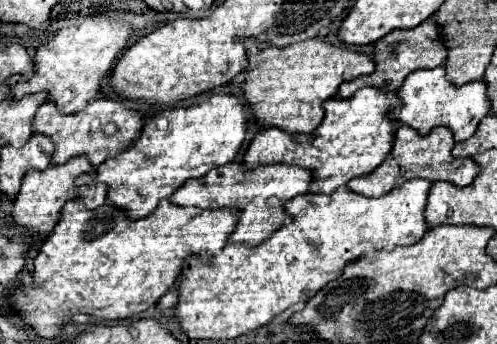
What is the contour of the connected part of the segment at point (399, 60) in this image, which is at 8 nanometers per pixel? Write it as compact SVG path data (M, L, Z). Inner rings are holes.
M425 20L423 24L419 24L417 28L411 28L411 30L393 30L375 44L375 52L373 52L375 72L371 76L361 76L361 78L341 84L335 98L347 100L365 86L375 86L385 92L395 92L401 88L403 80L411 72L421 70L421 68L437 68L445 62L445 58L447 58L447 48L439 42L439 28L437 28L437 24L433 24L433 20Z

